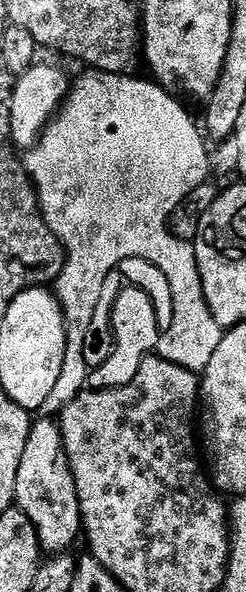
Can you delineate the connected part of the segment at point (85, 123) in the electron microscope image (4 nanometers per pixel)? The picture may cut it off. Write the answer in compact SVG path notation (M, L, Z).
M86 72L79 82L71 85L68 97L58 107L37 146L25 155L24 169L37 189L44 220L66 249L66 263L56 283L56 297L66 317L66 355L60 380L56 380L56 388L52 388L52 396L46 401L47 411L61 411L87 389L86 333L94 322L98 289L125 258L143 258L151 262L170 285L174 323L170 326L170 346L161 347L161 358L195 372L204 372L212 356L216 356L224 333L224 328L216 324L216 316L212 316L208 308L194 247L176 237L172 229L174 213L182 201L211 177L207 139L199 123L197 126L190 119L189 112L171 91L162 89L153 80L145 82L134 77L138 76Z

